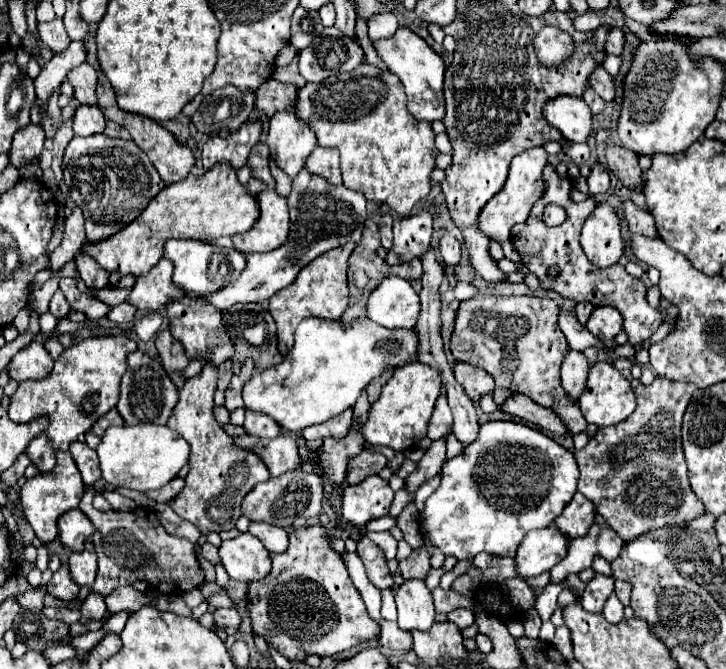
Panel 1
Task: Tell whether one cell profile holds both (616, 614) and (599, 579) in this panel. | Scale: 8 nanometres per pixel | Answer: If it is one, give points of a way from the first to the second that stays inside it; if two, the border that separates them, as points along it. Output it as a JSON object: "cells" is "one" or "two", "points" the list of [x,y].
{"cells":"two","points":[[602,613],[606,600],[608,600],[608,598],[614,593]]}

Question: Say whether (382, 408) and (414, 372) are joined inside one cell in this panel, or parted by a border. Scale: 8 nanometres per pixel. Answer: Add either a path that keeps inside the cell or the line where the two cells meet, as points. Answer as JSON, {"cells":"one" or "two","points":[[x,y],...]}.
{"cells":"one","points":[[414,395]]}

